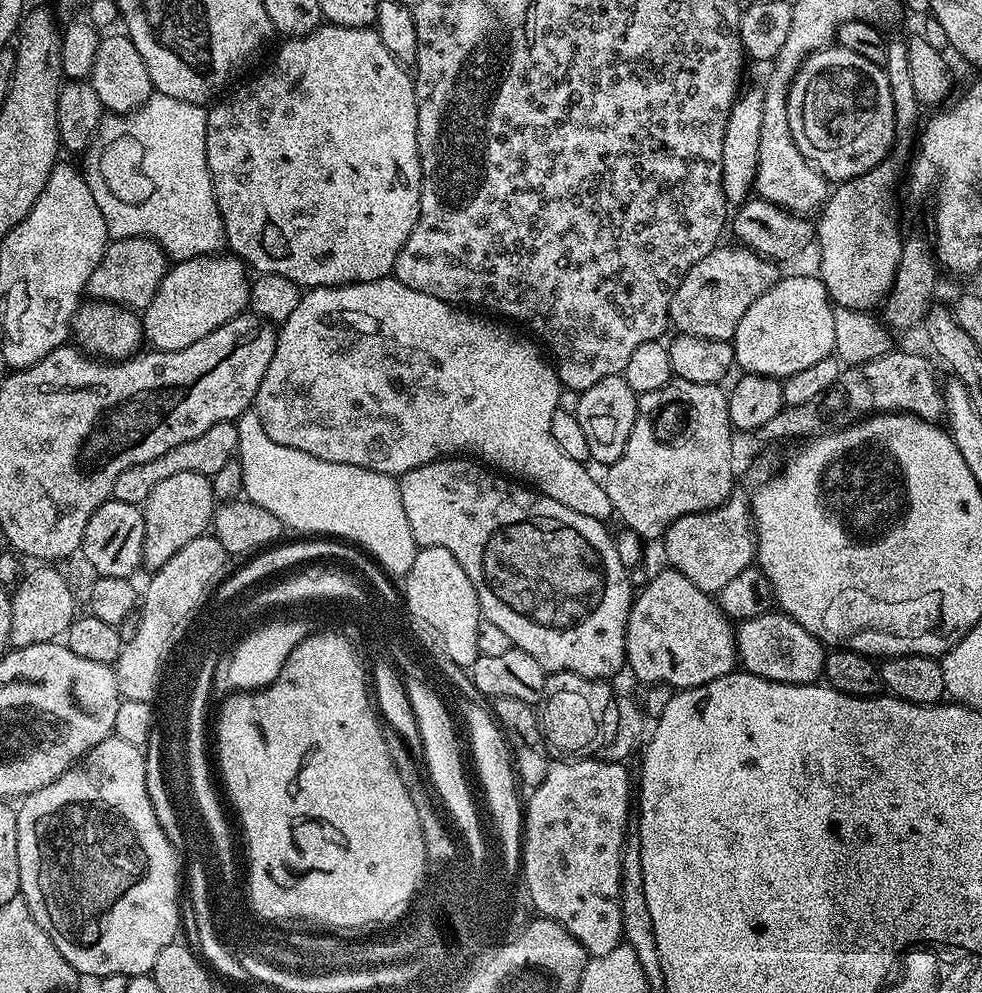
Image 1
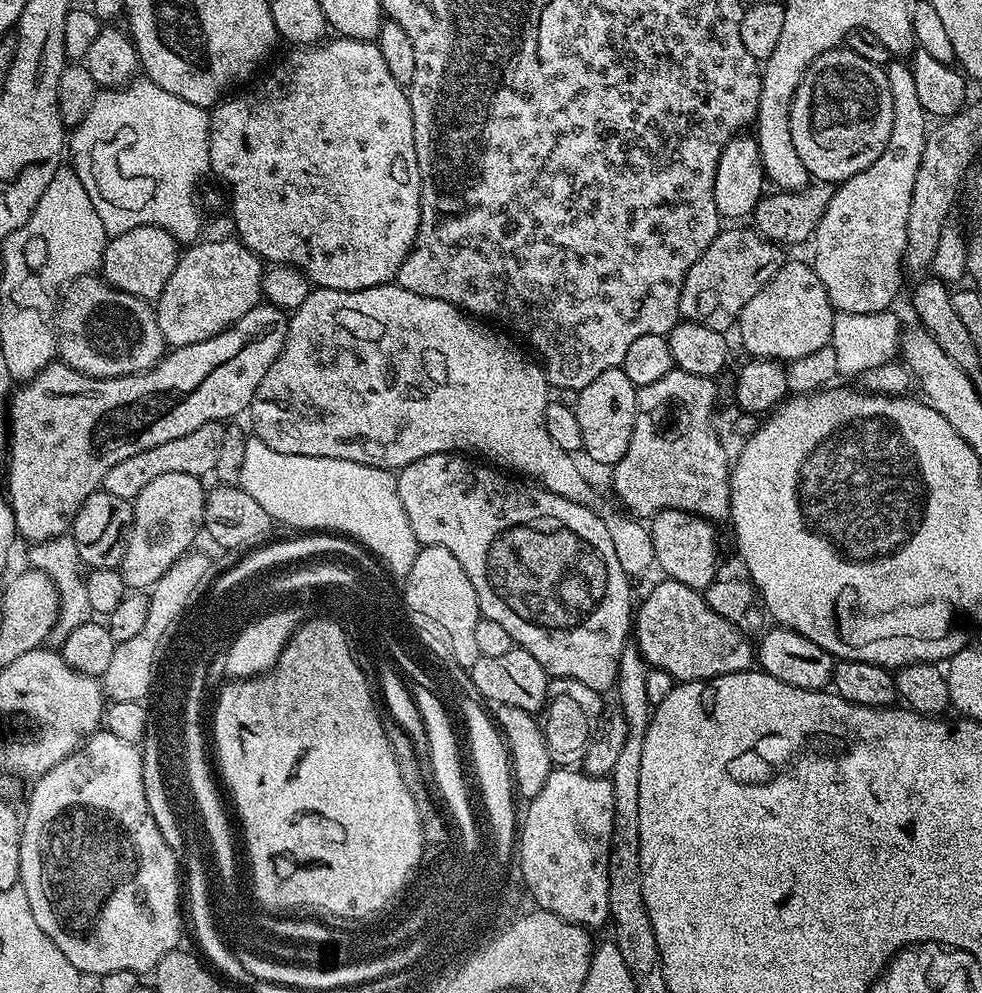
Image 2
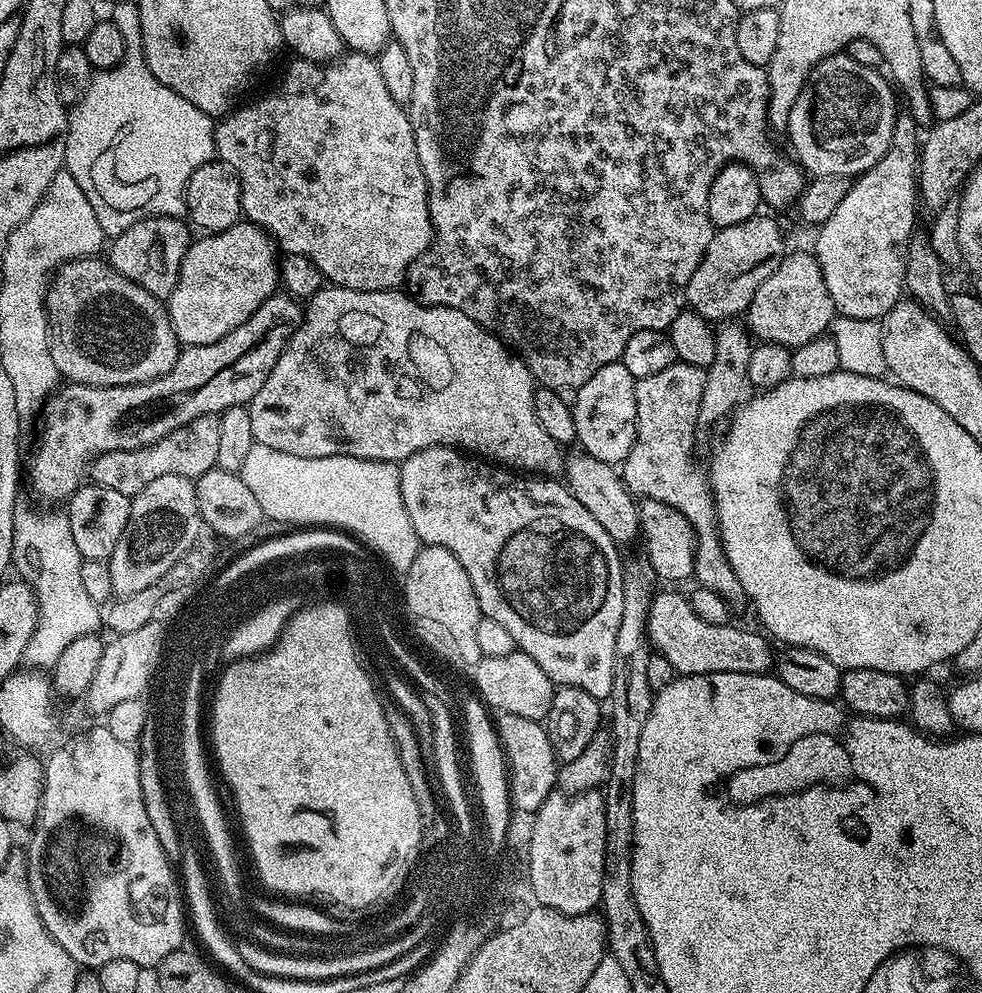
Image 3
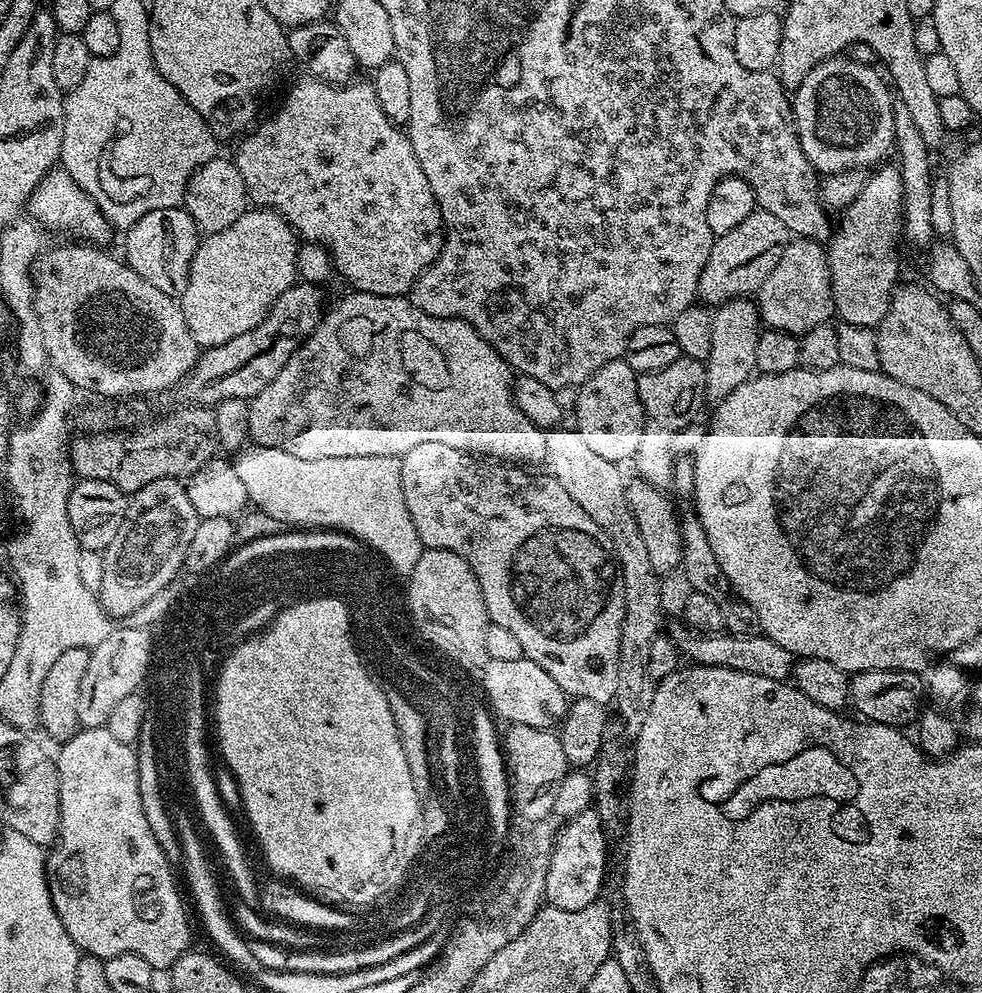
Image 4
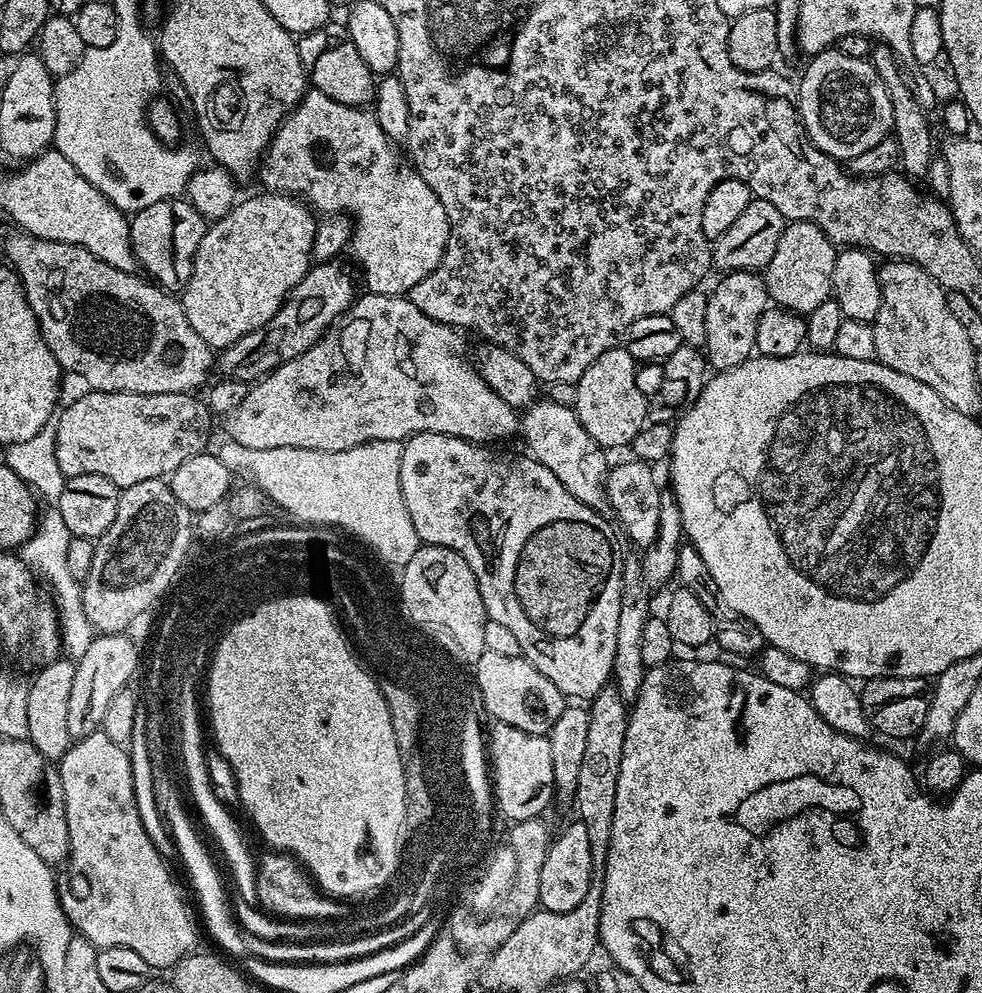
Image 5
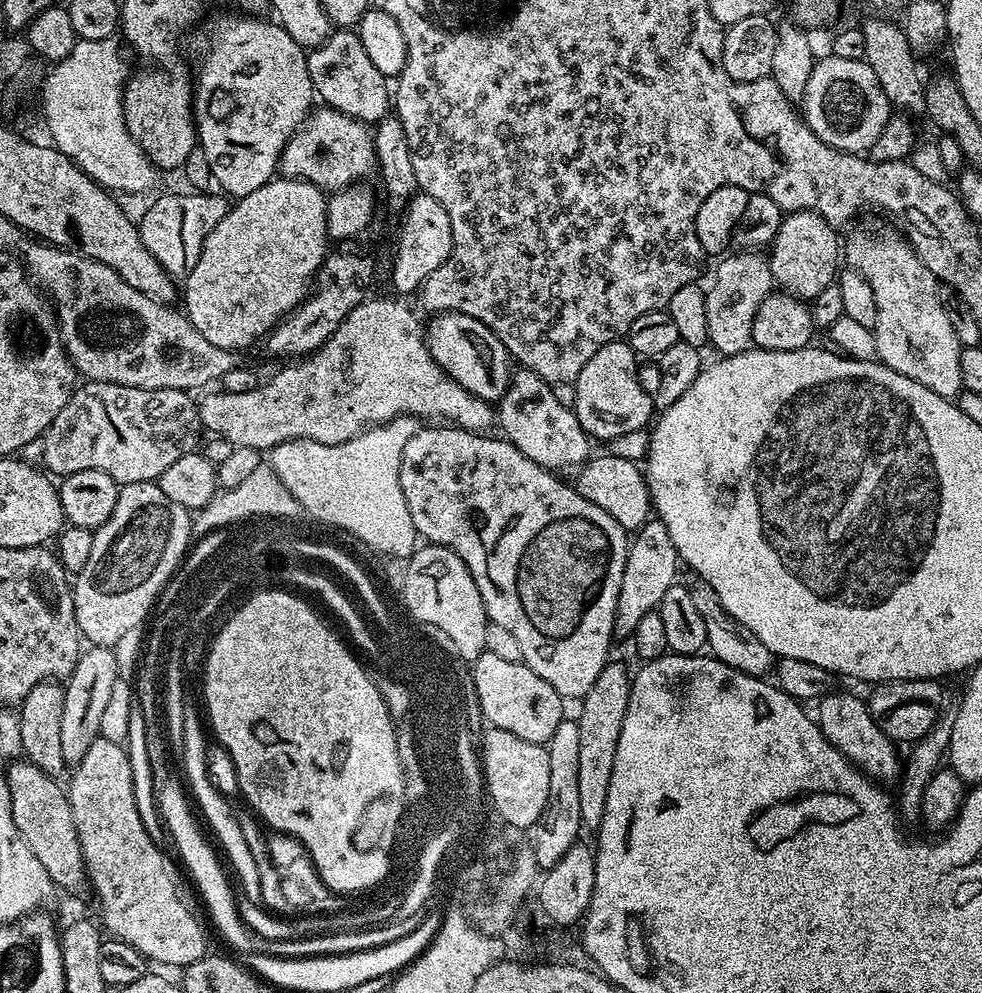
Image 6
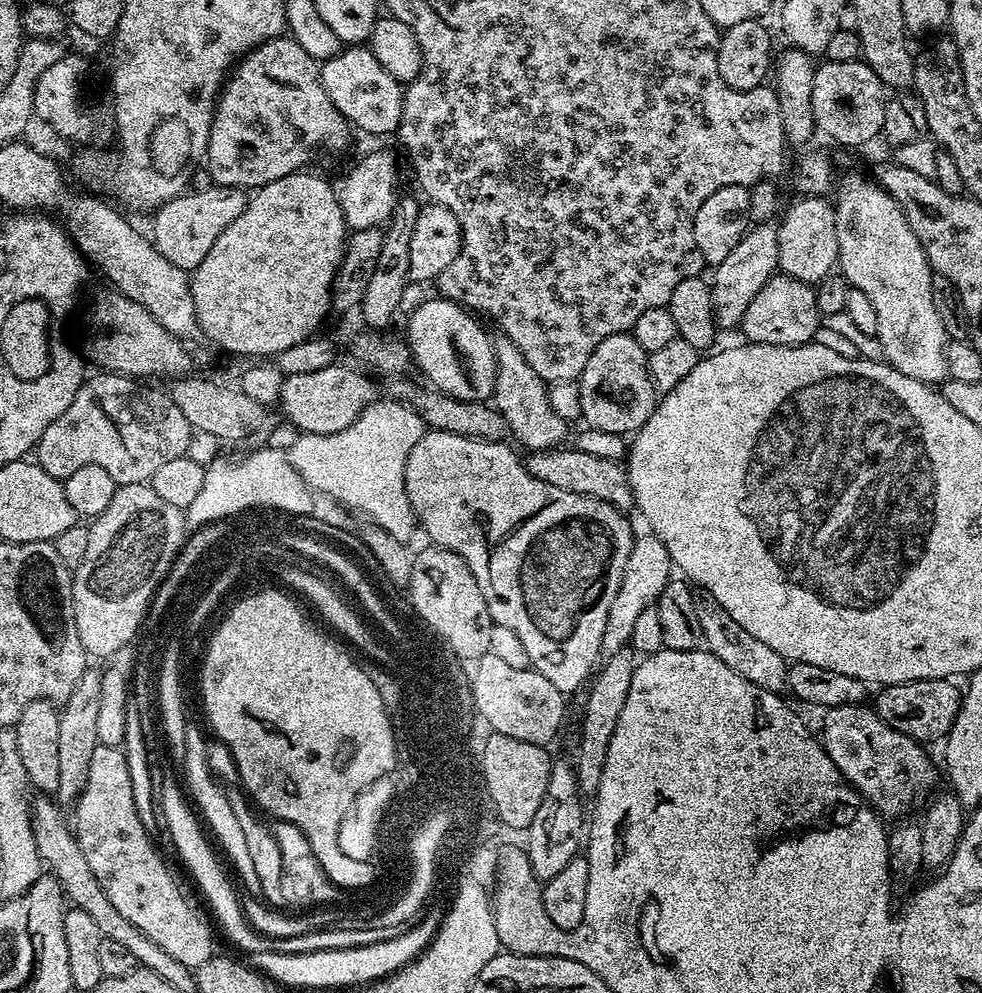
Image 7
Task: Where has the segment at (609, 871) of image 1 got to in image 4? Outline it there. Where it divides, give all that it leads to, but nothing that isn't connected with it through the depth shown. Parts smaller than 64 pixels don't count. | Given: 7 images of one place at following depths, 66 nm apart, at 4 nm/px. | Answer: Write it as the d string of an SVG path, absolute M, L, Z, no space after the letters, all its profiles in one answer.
M592 810L577 814L557 833L550 853L548 865L542 877L542 896L551 907L562 910L582 910L596 900L604 880L604 836L602 825Z

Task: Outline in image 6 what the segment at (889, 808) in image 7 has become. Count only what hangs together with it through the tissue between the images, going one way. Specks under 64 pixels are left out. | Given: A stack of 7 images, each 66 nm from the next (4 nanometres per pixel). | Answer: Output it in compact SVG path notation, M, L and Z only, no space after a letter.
M833 690L827 696L820 697L818 707L820 707L818 723L822 734L855 768L876 782L892 779L895 781L901 775L902 756L896 753L897 745L877 726L868 712L867 703L861 697L859 700L848 692Z

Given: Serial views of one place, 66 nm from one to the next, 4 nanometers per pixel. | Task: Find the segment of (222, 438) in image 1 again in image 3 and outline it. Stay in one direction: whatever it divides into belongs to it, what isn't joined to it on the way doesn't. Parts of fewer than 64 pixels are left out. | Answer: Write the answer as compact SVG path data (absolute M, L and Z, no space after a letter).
M219 415L194 418L194 422L183 424L178 430L166 434L166 438L145 448L107 452L91 465L91 483L118 490L118 494L131 498L137 496L146 486L150 486L154 478L166 478L166 474L178 474L189 478L206 474L211 468L216 467L219 421Z

